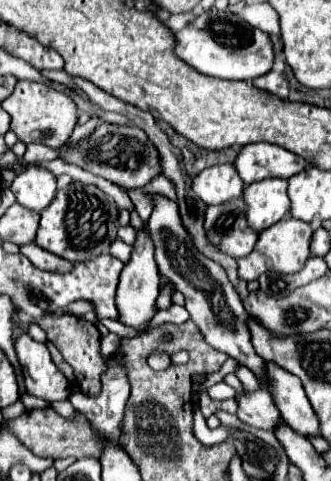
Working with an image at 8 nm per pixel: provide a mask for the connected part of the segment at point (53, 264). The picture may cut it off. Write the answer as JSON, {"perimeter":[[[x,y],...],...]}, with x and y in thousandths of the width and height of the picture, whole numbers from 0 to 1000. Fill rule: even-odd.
{"perimeter":[[[73,507],[60,511],[60,524],[121,561],[139,561],[139,565],[169,565],[169,570],[199,570],[199,565],[218,565],[224,549],[211,549],[205,541],[187,541],[181,532],[163,532],[127,516],[115,516],[115,507]]]}

